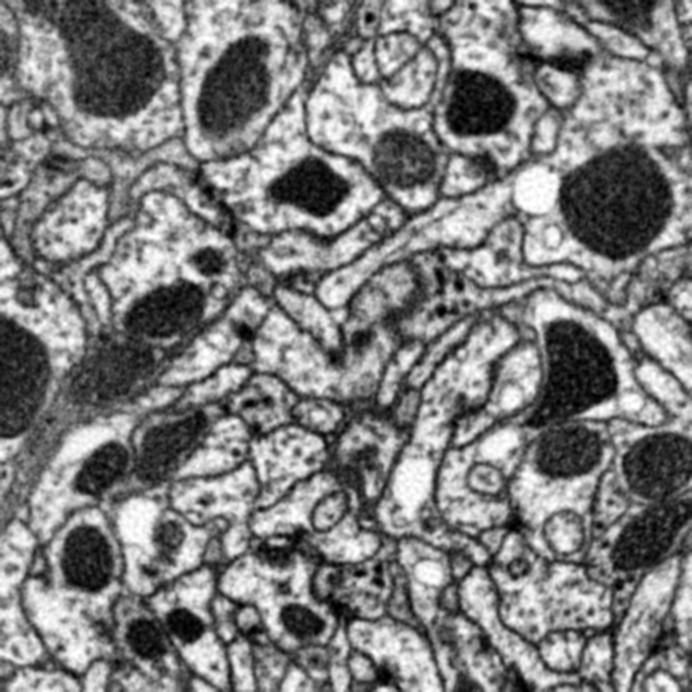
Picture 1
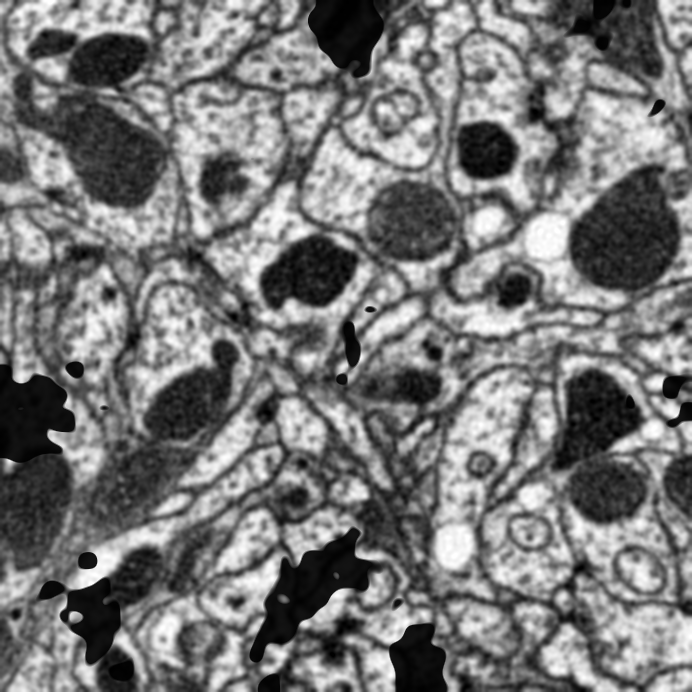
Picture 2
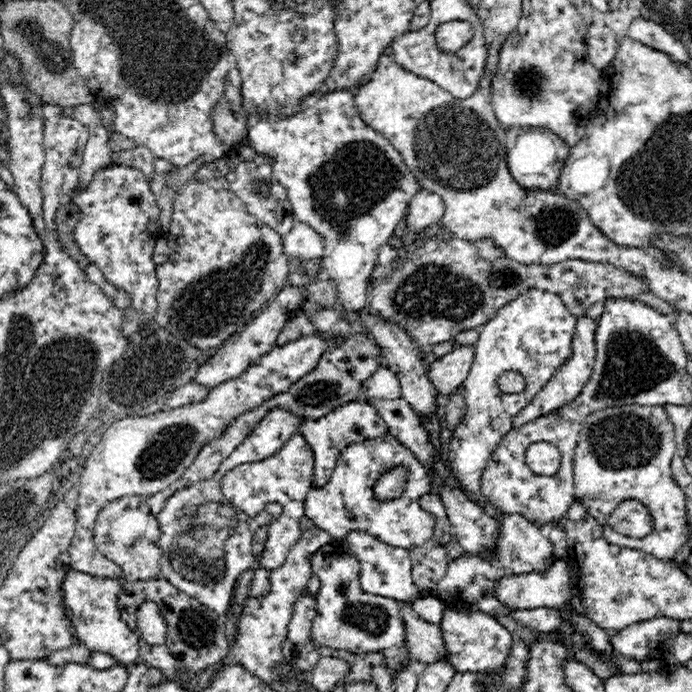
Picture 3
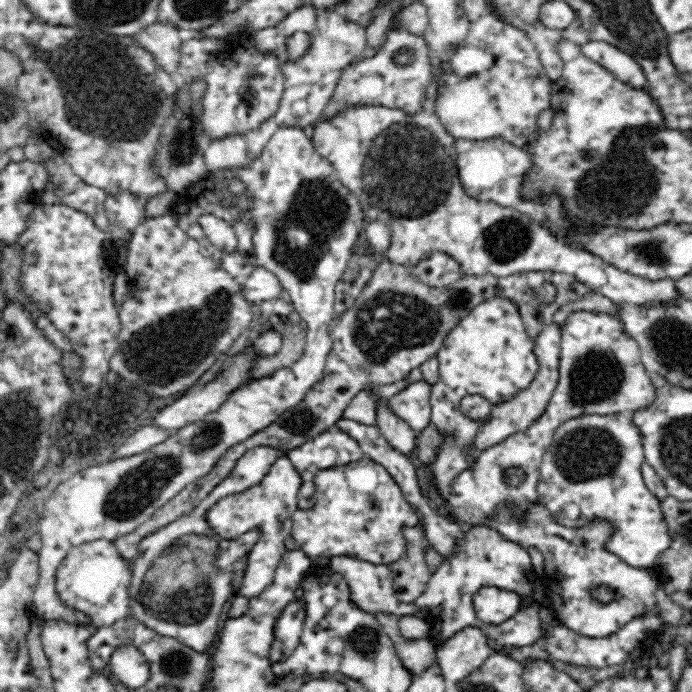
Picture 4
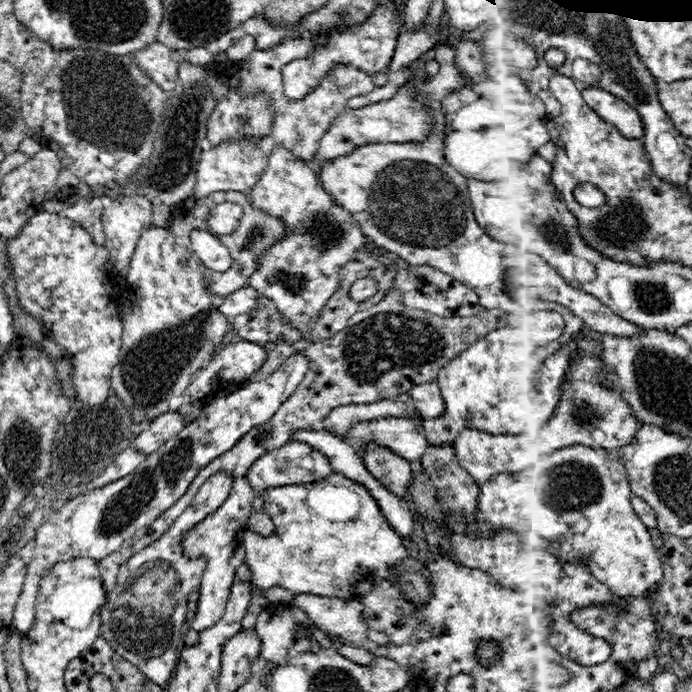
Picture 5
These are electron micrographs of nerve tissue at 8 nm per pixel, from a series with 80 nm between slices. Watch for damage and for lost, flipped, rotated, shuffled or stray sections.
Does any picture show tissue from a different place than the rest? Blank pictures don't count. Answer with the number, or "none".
none

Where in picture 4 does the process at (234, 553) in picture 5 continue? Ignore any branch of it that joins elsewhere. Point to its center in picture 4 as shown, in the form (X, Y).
(268, 506)

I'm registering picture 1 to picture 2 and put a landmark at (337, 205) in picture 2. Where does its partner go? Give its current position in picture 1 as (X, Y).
(340, 130)

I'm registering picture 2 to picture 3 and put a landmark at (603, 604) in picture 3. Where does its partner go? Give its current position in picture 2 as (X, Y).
(627, 661)

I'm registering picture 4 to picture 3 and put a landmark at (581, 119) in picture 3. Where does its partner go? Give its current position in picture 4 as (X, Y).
(532, 133)

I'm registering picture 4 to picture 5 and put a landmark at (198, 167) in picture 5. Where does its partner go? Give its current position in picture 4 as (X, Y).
(203, 149)

